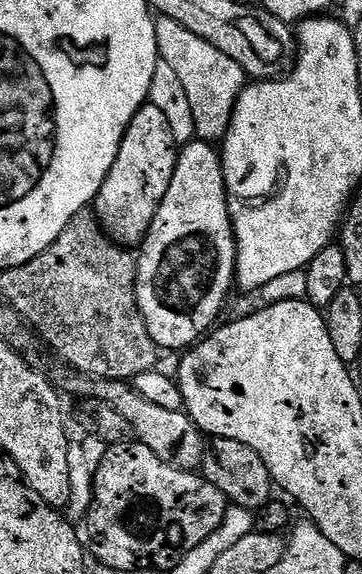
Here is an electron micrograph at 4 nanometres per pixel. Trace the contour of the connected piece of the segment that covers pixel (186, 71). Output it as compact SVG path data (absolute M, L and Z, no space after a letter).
M160 16L156 20L156 41L160 59L170 64L171 69L178 74L182 86L186 88L190 110L194 116L195 139L209 142L223 141L232 121L236 100L246 87L242 66L238 66L234 58L226 58L226 54L210 46L210 42L198 38L198 34L190 34L186 26L178 26L174 18Z

